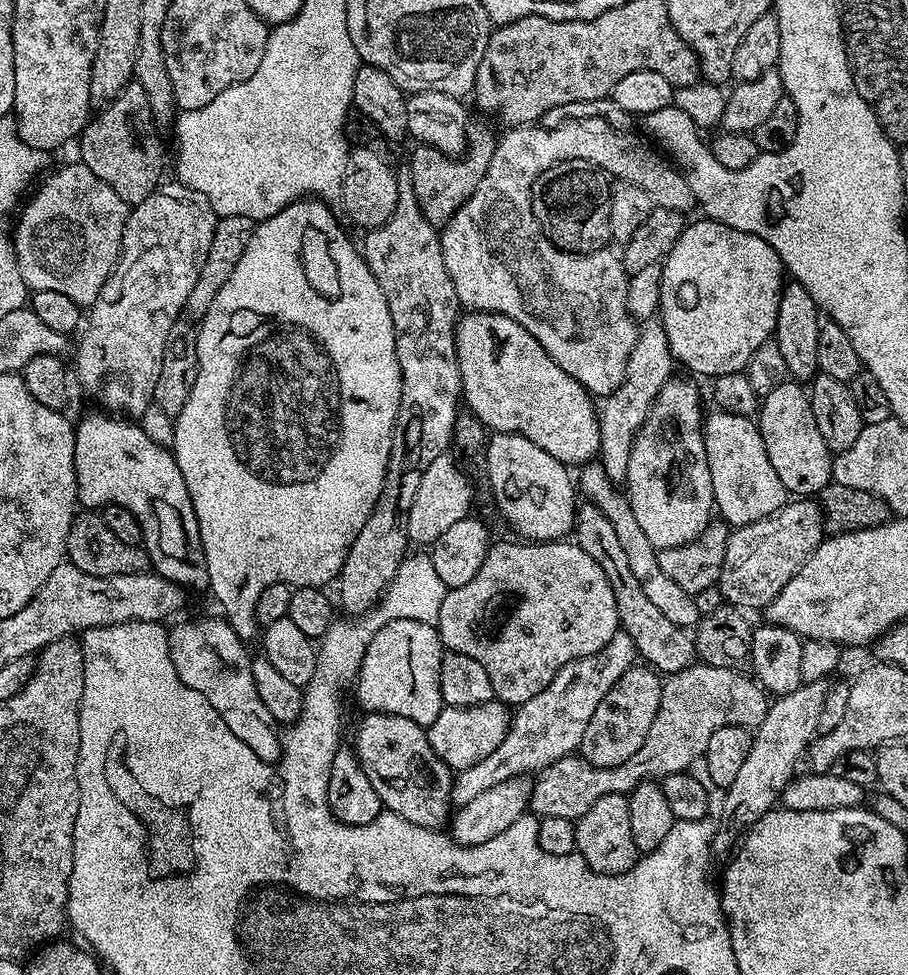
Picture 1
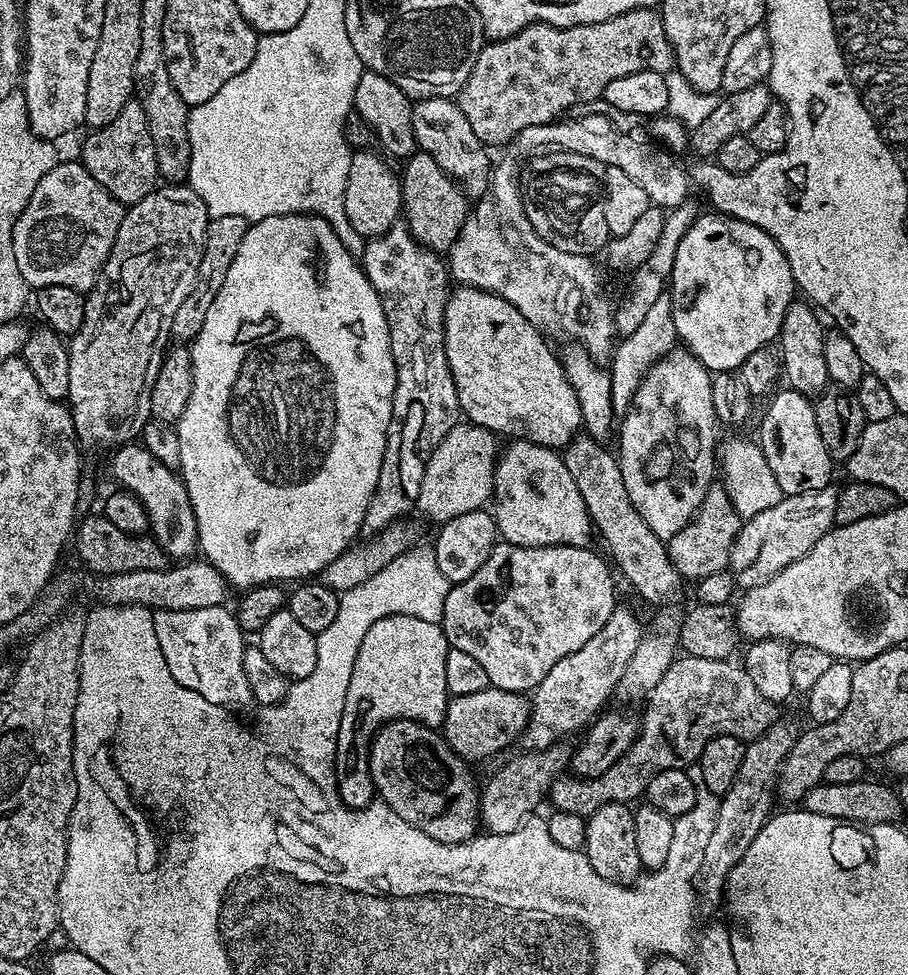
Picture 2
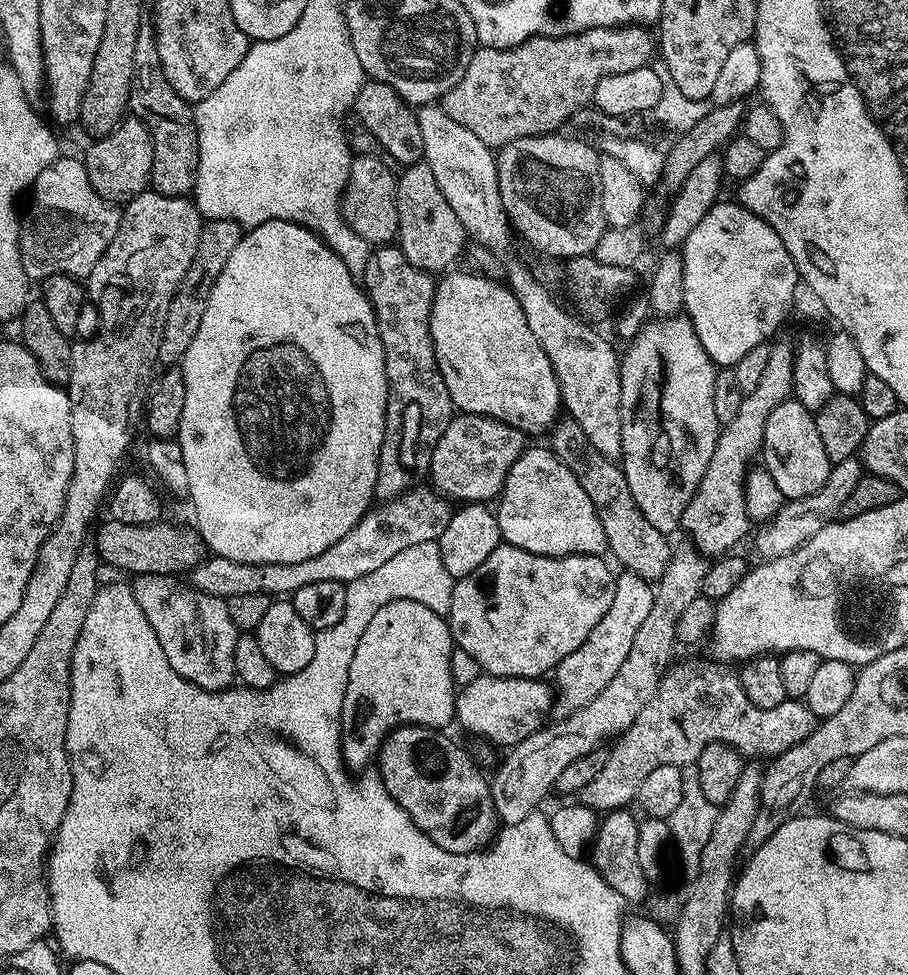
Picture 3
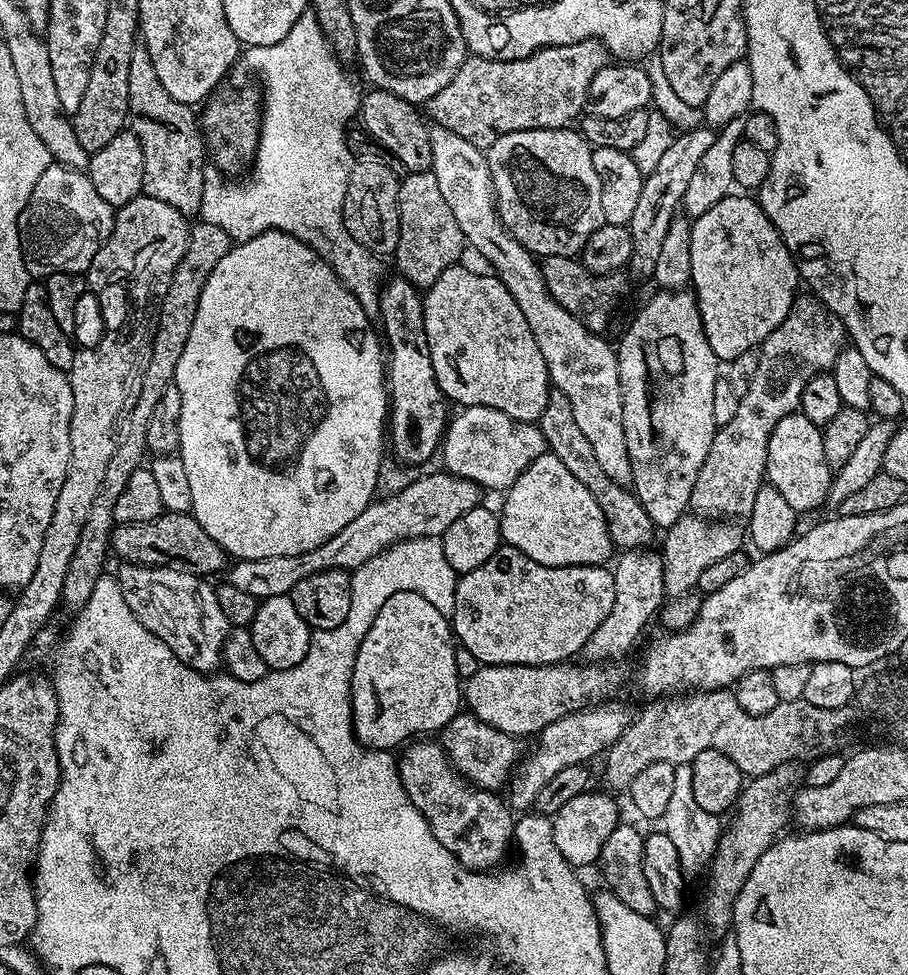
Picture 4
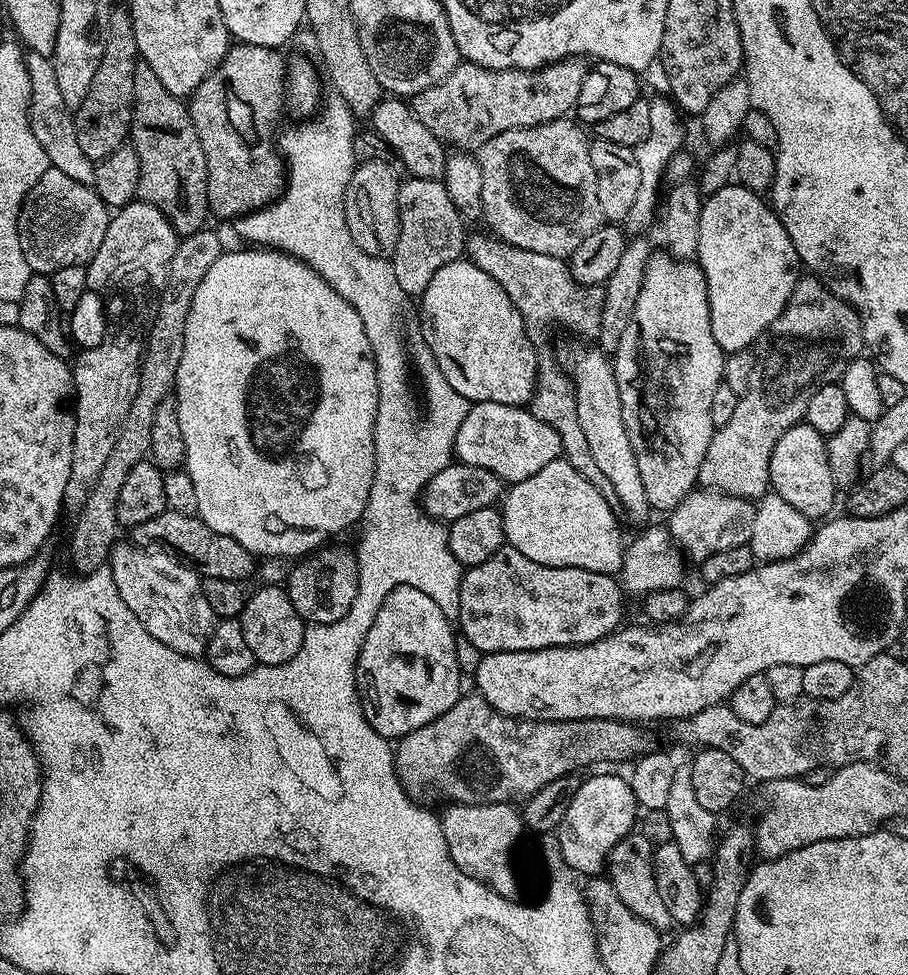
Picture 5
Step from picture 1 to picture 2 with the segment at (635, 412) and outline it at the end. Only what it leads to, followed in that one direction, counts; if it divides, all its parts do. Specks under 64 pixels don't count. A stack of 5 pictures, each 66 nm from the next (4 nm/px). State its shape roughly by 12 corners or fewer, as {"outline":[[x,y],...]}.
{"outline":[[672,297],[647,311],[610,358],[613,413],[631,409],[644,375],[678,337]]}

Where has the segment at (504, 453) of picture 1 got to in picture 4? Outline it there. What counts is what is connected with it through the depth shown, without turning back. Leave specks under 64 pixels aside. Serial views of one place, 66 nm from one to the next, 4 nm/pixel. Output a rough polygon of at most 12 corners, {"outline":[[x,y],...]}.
{"outline":[[552,452],[507,489],[507,547],[542,566],[604,566],[594,494]]}

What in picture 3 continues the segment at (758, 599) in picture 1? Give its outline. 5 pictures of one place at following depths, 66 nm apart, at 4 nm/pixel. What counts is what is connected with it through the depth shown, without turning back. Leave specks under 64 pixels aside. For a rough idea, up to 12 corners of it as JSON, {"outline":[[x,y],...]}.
{"outline":[[861,461],[832,465],[806,498],[781,503],[756,532],[773,560],[798,550],[840,516],[858,486]]}

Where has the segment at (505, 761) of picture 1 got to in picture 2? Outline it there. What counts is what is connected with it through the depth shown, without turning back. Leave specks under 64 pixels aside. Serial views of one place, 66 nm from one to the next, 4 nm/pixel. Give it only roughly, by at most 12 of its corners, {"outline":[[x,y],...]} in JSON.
{"outline":[[617,606],[531,693],[523,747],[579,733],[619,689],[642,624]]}

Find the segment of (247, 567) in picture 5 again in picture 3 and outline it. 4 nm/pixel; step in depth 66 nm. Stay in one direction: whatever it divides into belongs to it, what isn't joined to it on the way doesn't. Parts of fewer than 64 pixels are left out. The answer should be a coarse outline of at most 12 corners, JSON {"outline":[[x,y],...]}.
{"outline":[[195,527],[94,532],[101,561],[138,576],[191,573],[206,559]]}

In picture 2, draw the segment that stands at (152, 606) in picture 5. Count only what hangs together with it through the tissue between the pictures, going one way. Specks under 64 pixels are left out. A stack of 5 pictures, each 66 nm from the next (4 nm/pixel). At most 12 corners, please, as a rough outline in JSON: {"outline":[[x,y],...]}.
{"outline":[[227,607],[152,617],[177,682],[229,710],[253,703],[246,633]]}

